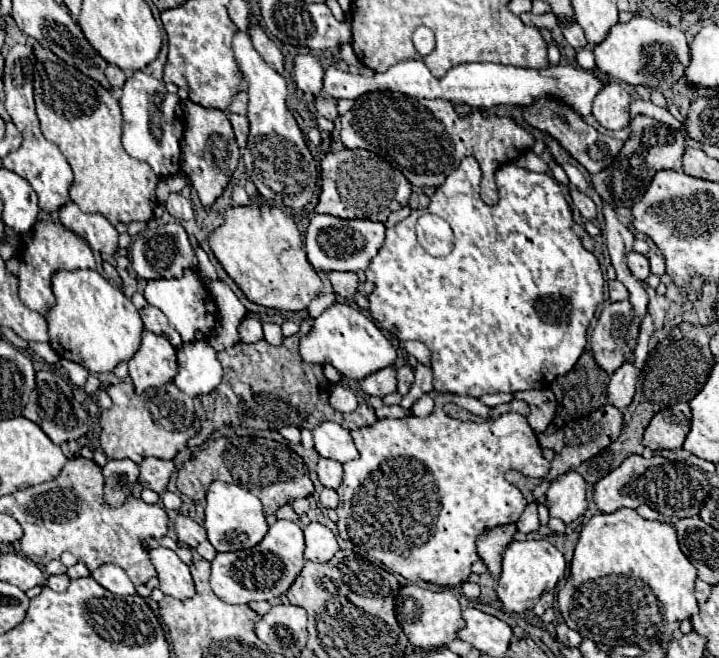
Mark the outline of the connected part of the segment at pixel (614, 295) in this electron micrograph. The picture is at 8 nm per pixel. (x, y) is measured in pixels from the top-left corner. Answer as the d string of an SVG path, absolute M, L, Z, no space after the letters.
M607 281L607 285L609 285L609 299L611 301L625 301L625 299L629 299L629 291L627 291L627 287L621 283L621 281Z

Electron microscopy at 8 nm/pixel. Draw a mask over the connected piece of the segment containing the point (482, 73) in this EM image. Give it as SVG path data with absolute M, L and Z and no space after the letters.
M418 27L412 40L419 54L417 59L397 63L391 69L387 69L385 73L375 73L373 77L351 75L349 71L327 67L325 79L323 79L325 93L335 99L357 99L359 95L369 93L369 91L387 91L389 89L389 91L399 91L399 93L415 97L415 99L421 99L421 97L447 99L447 101L465 103L471 107L529 105L541 95L557 95L567 105L571 105L579 115L591 115L593 99L605 85L593 71L585 71L581 67L575 69L573 65L557 65L557 67L533 71L533 69L519 69L519 67L507 67L507 65L495 65L495 63L465 63L465 65L453 67L443 79L435 79L423 61L435 47L433 32L429 28Z

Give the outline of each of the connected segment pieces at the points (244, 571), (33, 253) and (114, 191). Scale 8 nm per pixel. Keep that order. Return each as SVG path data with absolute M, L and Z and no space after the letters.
M277 521L269 527L263 541L251 549L235 553L217 553L211 561L211 587L213 593L225 603L249 603L249 601L269 601L283 595L299 571L305 565L303 559L303 529L293 521Z
M39 221L35 225L31 235L23 243L19 259L21 259L19 297L29 309L33 309L41 315L45 315L47 309L55 301L49 279L57 269L69 269L69 271L73 271L73 269L95 269L95 257L93 257L91 247L87 245L87 241L81 239L79 235L75 235L71 229L63 227L61 223L53 223L53 221Z
M33 43L33 47L35 47L35 55L37 55L35 83L33 83L37 117L41 121L43 135L61 149L61 153L67 157L71 169L75 173L75 183L69 189L71 201L81 211L101 213L103 217L107 217L107 221L111 225L131 223L131 221L149 221L153 217L155 207L157 207L155 187L159 183L159 177L153 173L153 169L147 163L129 157L127 151L123 149L123 145L121 145L121 109L119 109L119 101L101 83L97 83L95 79L83 75L79 69L67 65L55 53L51 53L49 49L41 49L39 43Z

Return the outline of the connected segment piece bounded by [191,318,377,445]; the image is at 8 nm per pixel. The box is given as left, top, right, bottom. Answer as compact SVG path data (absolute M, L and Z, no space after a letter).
M312 318L303 319L299 325L299 333L295 333L293 337L285 337L279 347L257 341L251 345L237 343L227 351L219 351L217 359L223 367L223 381L215 391L195 397L195 413L201 419L201 431L191 439L191 445L201 445L217 425L221 427L233 421L241 421L241 427L255 429L279 429L285 425L315 429L323 421L339 423L349 431L373 425L377 417L375 411L369 411L367 405L359 405L353 413L337 413L335 409L331 409L327 401L329 381L325 379L323 369L319 365L309 365L301 361L297 345L299 339L311 329L311 325Z

